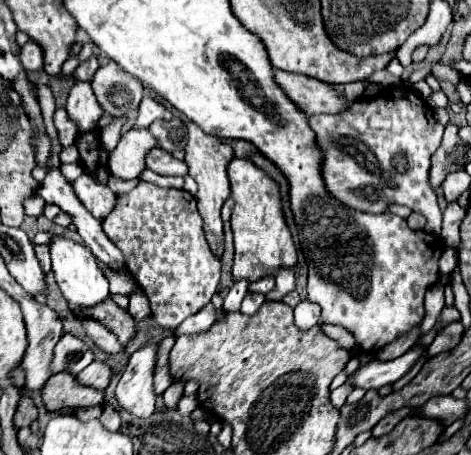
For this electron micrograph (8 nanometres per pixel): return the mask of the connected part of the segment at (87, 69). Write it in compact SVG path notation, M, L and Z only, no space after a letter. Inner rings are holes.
M92 56L92 58L86 60L86 62L80 62L80 66L72 72L72 80L84 80L84 82L90 82L92 76L94 76L94 72L98 70L98 66L100 66L98 56Z

